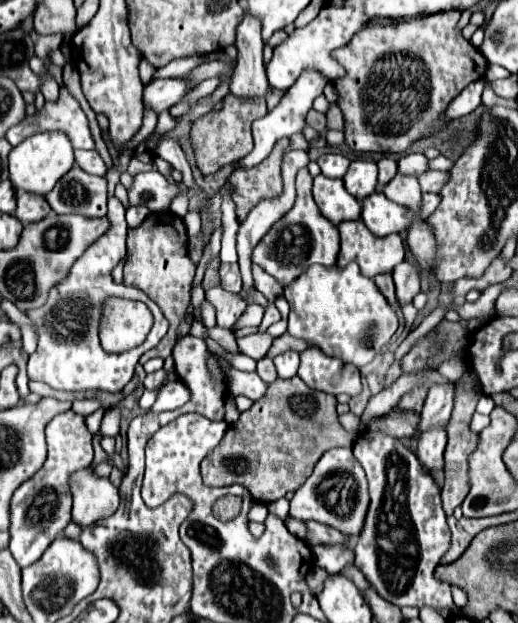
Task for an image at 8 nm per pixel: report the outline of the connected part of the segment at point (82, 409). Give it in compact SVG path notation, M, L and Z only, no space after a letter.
M76 399L76 401L72 403L72 409L78 411L78 413L82 413L82 415L90 415L90 413L94 413L96 409L100 409L100 405L102 405L102 403L98 403L98 399Z

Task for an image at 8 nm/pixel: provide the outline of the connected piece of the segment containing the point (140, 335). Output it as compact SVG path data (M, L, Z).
M108 298L102 305L100 341L106 351L128 351L142 343L152 329L152 313L140 303L122 298Z

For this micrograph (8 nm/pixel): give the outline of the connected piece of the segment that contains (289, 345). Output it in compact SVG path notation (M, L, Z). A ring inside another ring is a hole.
M284 333L284 335L280 335L280 337L274 339L272 349L268 351L268 357L276 357L276 355L288 351L288 349L294 349L294 351L300 353L300 351L304 351L304 349L308 349L308 347L314 347L314 345L312 345L312 343L306 343L306 341L298 339L298 337L290 337L288 333Z

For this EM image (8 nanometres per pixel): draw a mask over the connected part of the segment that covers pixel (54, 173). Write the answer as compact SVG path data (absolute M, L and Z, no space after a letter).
M60 131L38 133L10 151L10 181L14 189L46 195L48 191L52 191L56 181L72 169L72 165L74 165L74 149L64 133Z

